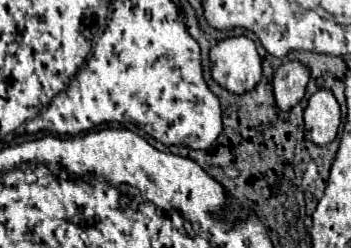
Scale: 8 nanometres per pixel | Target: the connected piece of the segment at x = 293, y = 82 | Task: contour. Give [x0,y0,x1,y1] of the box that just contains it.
[272,61,308,111]

